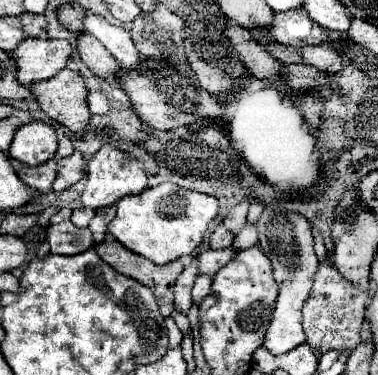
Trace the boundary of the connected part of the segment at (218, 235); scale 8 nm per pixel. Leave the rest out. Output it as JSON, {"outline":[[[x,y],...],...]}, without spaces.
{"outline":[[[218,226],[210,236],[210,248],[216,248],[216,250],[228,248],[232,244],[232,240],[234,240],[234,236],[224,226]]]}

